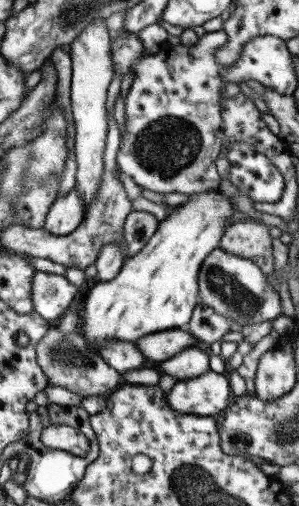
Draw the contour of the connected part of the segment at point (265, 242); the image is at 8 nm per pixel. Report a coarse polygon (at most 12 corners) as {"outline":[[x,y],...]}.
{"outline":[[237,221],[218,247],[273,272],[271,239],[262,222]]}

